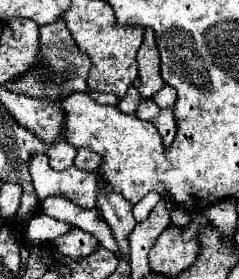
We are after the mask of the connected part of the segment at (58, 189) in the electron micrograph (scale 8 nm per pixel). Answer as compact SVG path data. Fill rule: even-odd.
M33 155L29 169L39 199L49 195L67 195L79 207L95 207L97 177L93 173L81 171L77 167L57 173L47 163L47 155Z

